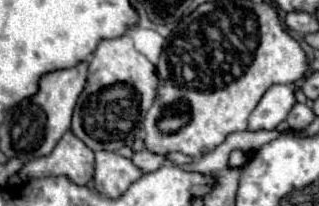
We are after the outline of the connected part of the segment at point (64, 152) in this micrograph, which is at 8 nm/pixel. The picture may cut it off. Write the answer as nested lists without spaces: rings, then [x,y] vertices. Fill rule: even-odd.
[[[66,132],[50,156],[26,162],[18,174],[24,182],[30,178],[66,176],[74,184],[86,186],[94,176],[94,152],[72,132]]]

